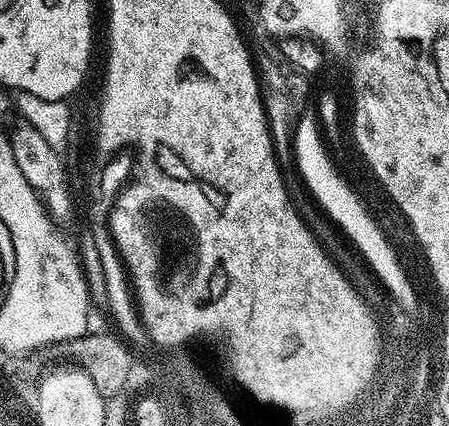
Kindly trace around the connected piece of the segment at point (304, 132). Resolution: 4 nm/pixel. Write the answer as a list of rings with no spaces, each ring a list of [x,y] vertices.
[[[304,115],[297,121],[294,129],[294,159],[302,183],[309,189],[309,195],[314,203],[333,220],[335,225],[342,226],[342,232],[362,251],[365,263],[369,267],[378,264],[378,267],[393,268],[394,259],[399,256],[396,252],[390,256],[395,248],[391,241],[386,241],[382,228],[370,220],[370,212],[362,205],[362,200],[353,192],[352,184],[340,171],[338,165],[332,159],[331,153],[324,143],[323,133],[320,131],[319,121],[313,115]]]

